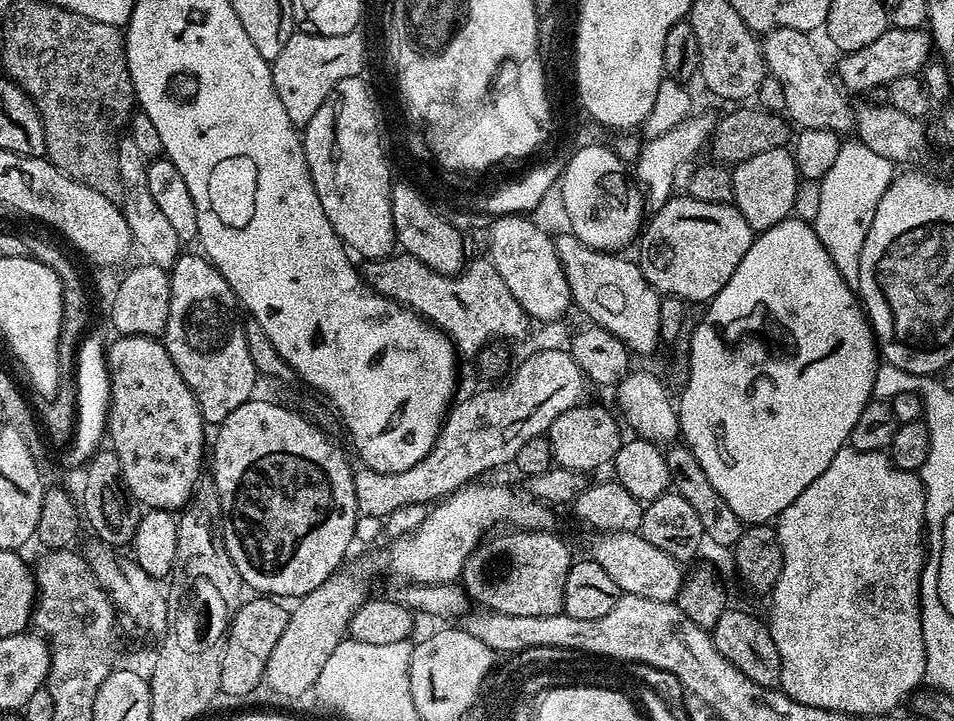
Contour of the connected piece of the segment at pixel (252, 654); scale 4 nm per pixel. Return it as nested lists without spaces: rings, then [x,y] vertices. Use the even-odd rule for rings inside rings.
[[[263,594],[255,597],[257,600],[245,599],[241,603],[236,616],[232,619],[232,625],[228,631],[228,641],[226,642],[226,654],[222,654],[222,682],[220,692],[228,696],[248,696],[257,687],[261,687],[266,662],[270,654],[274,654],[274,646],[278,646],[278,638],[282,638],[282,630],[286,630],[288,625],[287,607],[283,608],[281,601],[276,598],[269,598]]]

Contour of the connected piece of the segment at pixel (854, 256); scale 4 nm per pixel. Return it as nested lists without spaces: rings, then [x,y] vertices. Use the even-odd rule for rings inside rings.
[[[848,138],[841,143],[838,158],[830,171],[820,179],[822,203],[818,206],[818,218],[814,227],[826,254],[834,258],[834,266],[846,282],[858,285],[858,269],[862,266],[862,246],[866,234],[870,234],[870,222],[874,222],[874,210],[882,202],[882,194],[892,185],[894,179],[893,165],[876,154],[857,138]],[[851,139],[851,140],[848,140]]]

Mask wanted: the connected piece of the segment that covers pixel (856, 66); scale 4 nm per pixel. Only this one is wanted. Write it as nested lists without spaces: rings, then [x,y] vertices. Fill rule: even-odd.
[[[889,26],[882,34],[882,38],[870,42],[870,46],[866,46],[862,50],[845,52],[839,57],[838,80],[849,93],[864,92],[864,94],[868,94],[876,87],[894,82],[894,78],[899,76],[917,75],[929,63],[928,55],[933,55],[933,52],[934,45],[931,35],[924,28],[902,30]]]

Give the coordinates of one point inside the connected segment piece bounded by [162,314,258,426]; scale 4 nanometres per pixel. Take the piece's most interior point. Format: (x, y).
(220, 383)

